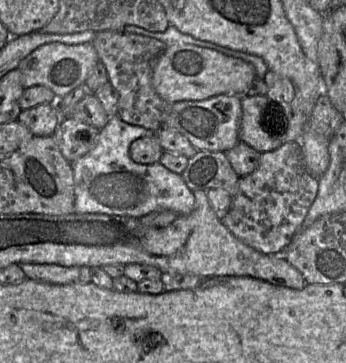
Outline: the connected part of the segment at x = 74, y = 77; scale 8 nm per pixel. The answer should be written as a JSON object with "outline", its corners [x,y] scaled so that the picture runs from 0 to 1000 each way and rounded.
{"outline":[[[150,116],[104,132],[61,165],[49,187],[61,201],[61,229],[69,245],[104,234],[130,237],[165,270],[179,270],[249,223],[254,204],[283,168],[283,149],[263,116],[223,124]]]}

